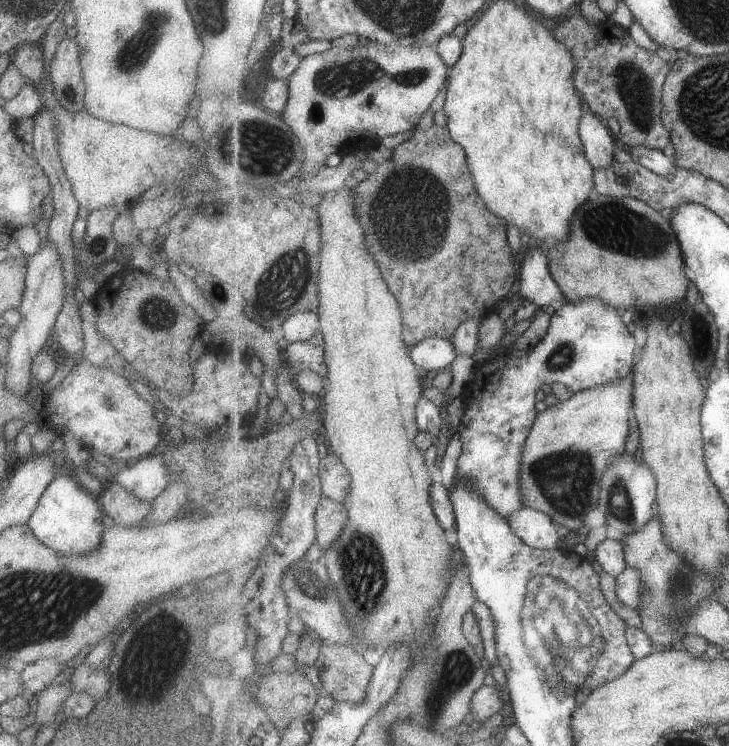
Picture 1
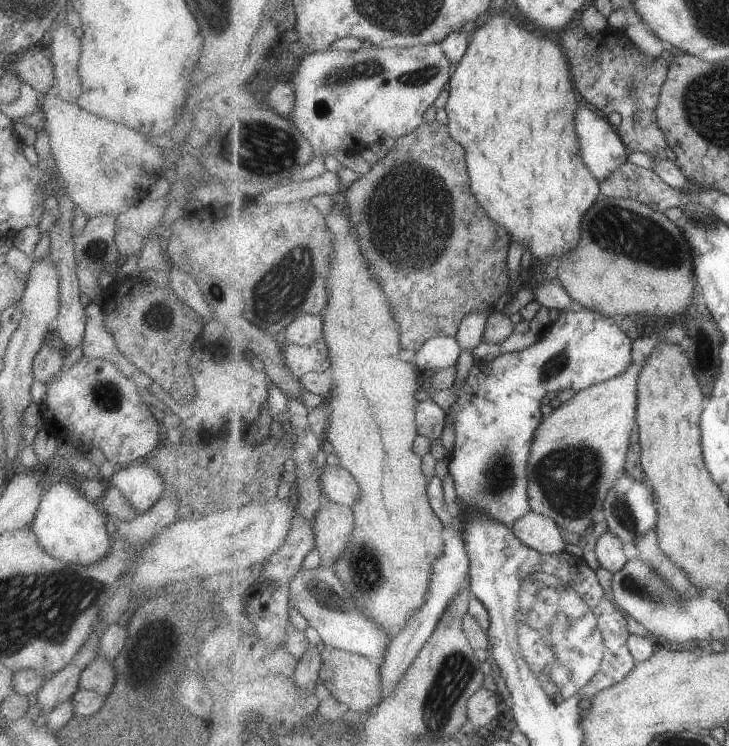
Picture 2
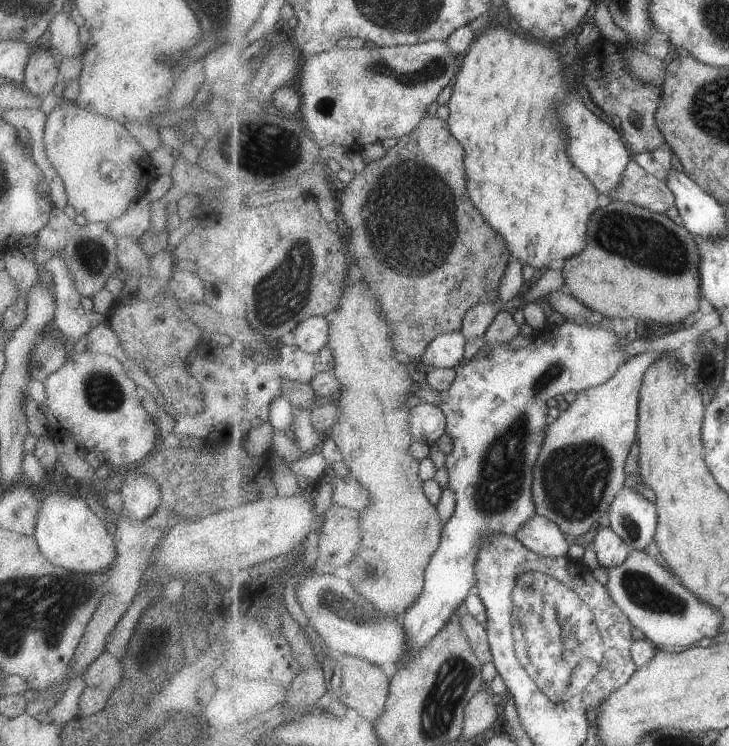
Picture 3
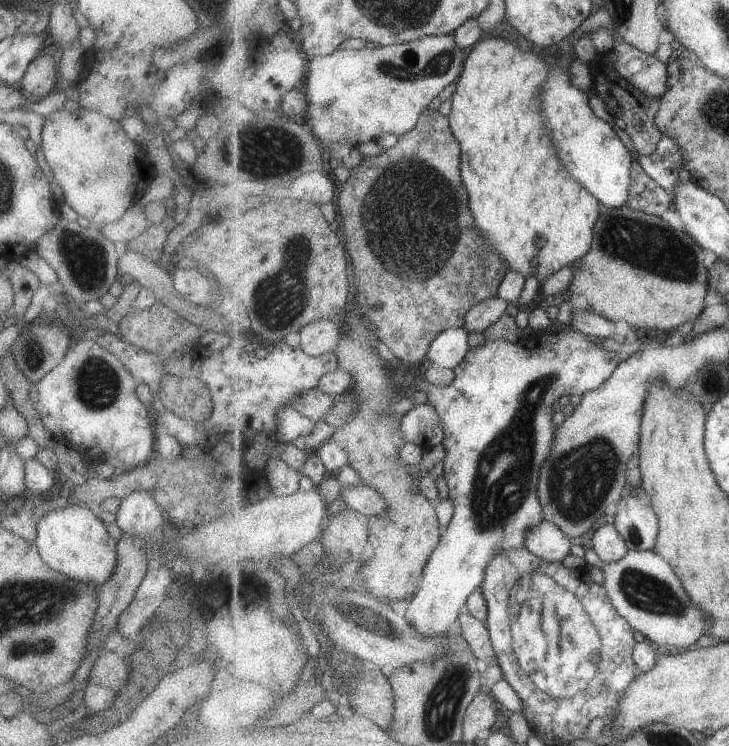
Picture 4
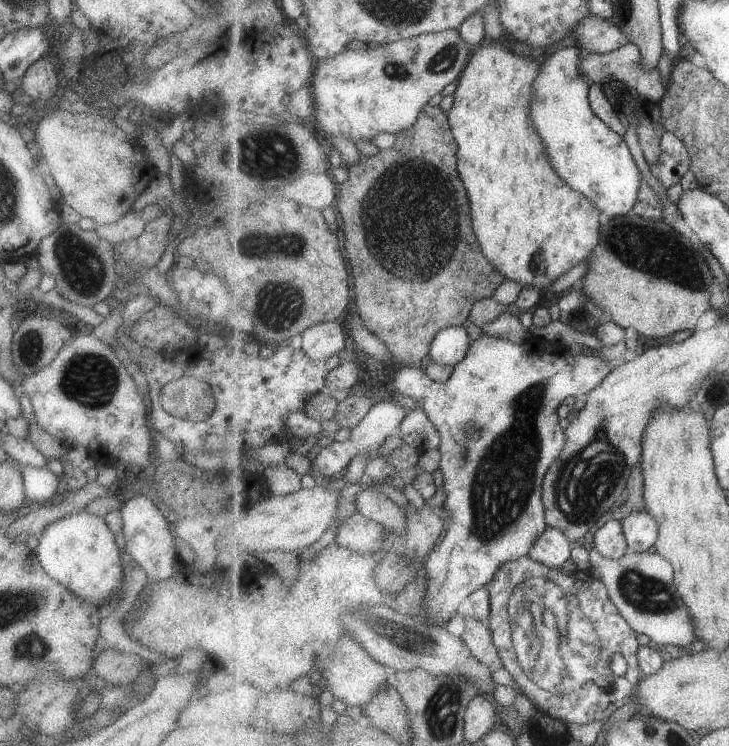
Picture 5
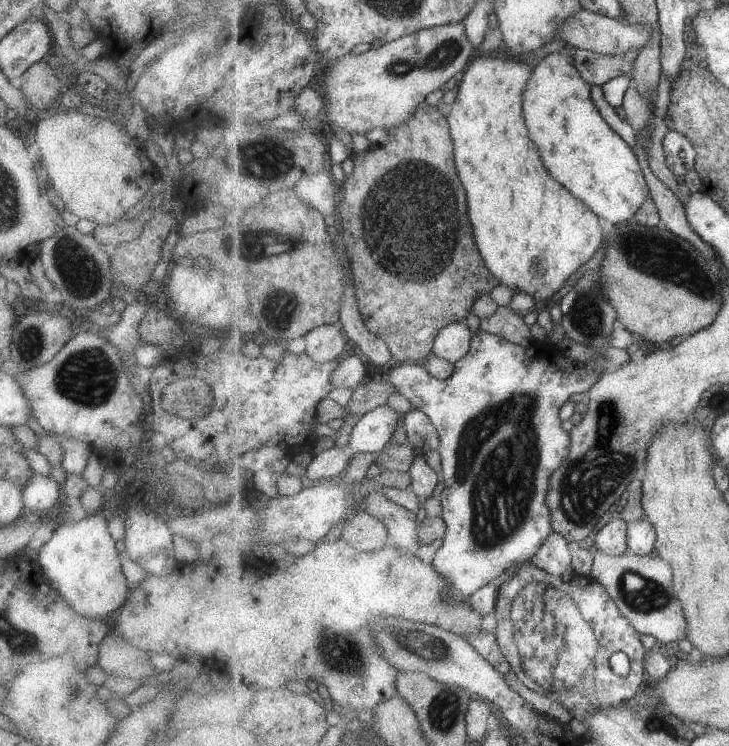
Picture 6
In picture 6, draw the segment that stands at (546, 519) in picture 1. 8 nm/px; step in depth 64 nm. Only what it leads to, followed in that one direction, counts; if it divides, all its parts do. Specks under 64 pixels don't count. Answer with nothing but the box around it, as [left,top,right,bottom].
[531,532,578,577]

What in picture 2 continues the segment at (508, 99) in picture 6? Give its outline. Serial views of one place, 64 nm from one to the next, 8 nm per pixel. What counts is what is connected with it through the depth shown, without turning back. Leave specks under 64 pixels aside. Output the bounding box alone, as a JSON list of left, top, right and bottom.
[445,10,601,261]

